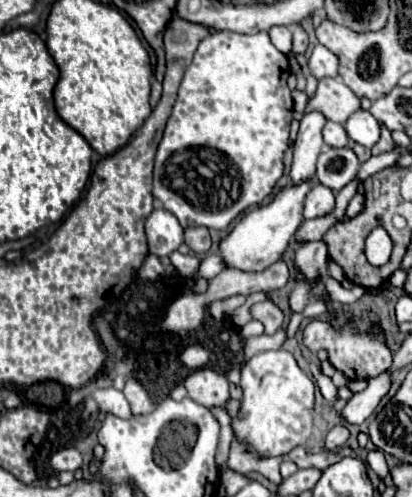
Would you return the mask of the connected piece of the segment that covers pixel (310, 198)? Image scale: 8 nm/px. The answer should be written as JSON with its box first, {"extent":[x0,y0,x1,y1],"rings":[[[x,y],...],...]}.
{"extent":[305,183,335,219],"rings":[[[315,183],[309,195],[305,197],[305,219],[329,215],[333,209],[335,209],[335,193],[329,187]]]}

